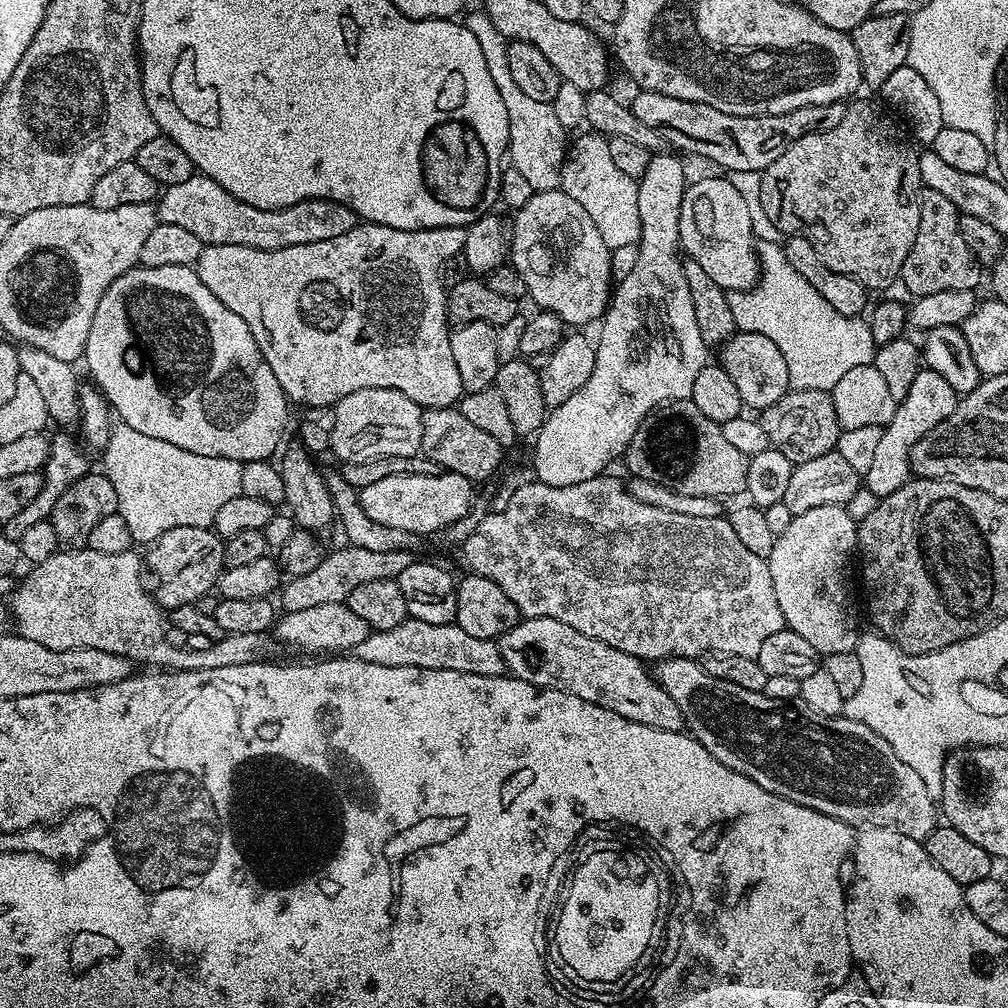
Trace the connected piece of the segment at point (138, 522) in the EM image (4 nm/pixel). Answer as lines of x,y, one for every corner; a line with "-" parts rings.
123,422
111,429
104,451
102,471
114,482
114,494
118,494
116,510
126,518
133,541
141,540
144,546
178,526
215,525
218,510
242,494
244,464
241,461
190,454
182,446
170,446
162,438
150,438
150,434
142,434

